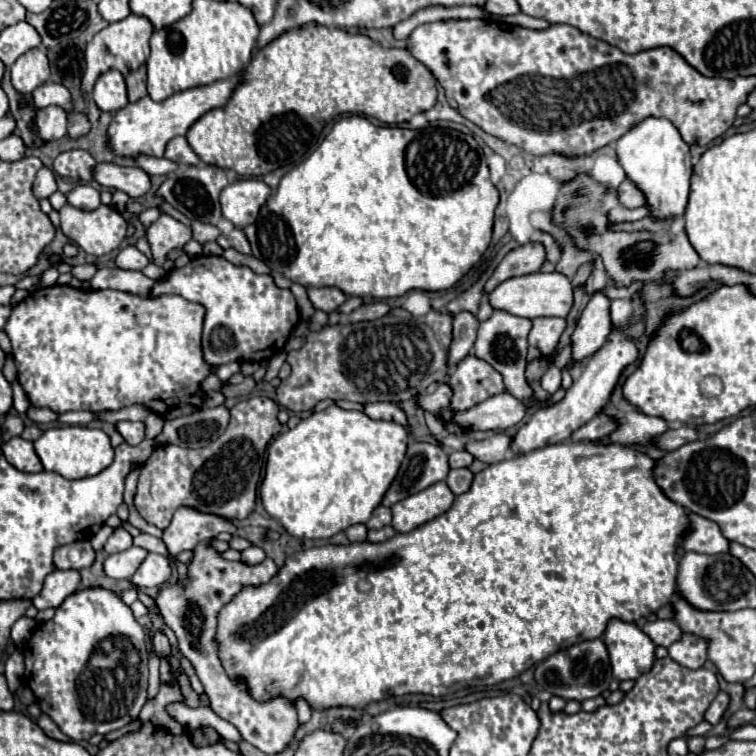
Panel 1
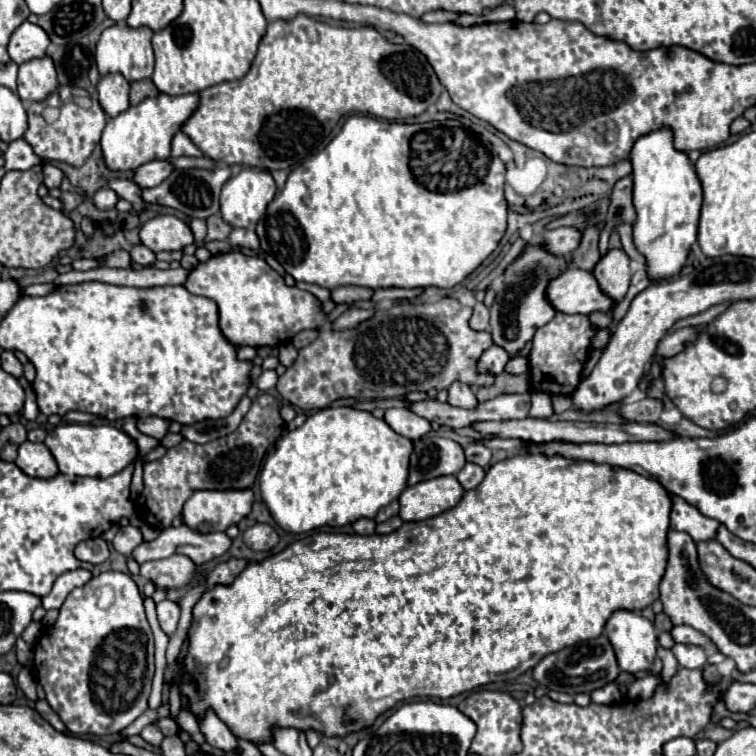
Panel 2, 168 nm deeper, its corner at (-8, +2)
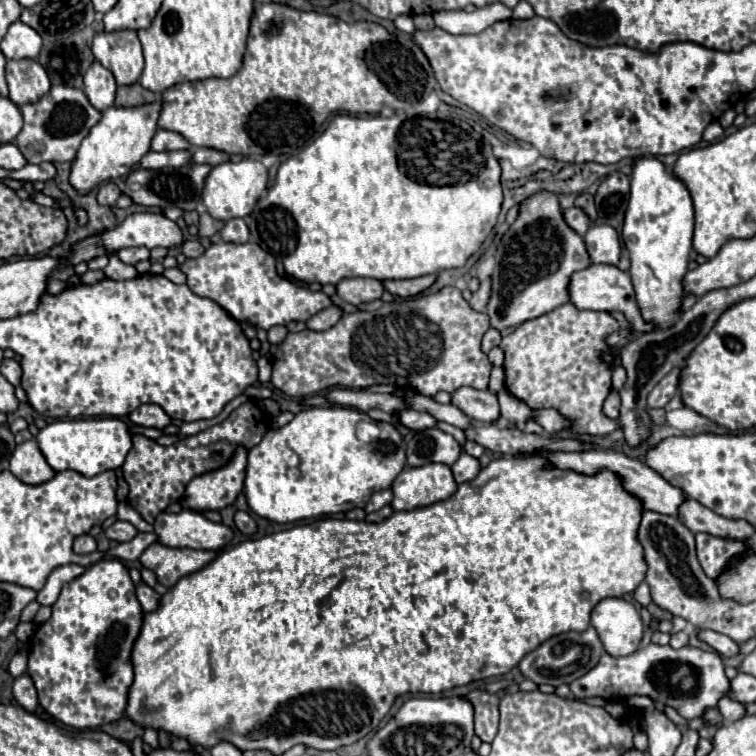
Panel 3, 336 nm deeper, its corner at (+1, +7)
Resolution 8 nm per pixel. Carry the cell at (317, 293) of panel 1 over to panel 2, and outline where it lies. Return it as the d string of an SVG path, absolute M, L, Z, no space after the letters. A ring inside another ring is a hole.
M346 285L346 287L336 287L332 289L332 301L336 305L352 305L354 301L362 301L362 299L370 299L372 297L372 289L362 289L362 287L354 287L354 285Z

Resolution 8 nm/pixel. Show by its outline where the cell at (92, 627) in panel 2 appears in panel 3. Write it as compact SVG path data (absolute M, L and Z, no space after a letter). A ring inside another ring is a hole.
M111 558L111 560L99 560L97 564L91 564L87 568L85 574L81 574L77 580L65 584L65 588L61 590L61 596L59 600L53 604L53 614L51 618L41 624L35 632L35 636L31 638L31 646L29 646L29 674L31 678L35 680L35 686L37 686L37 692L39 692L39 704L45 708L47 714L51 714L55 720L63 722L65 726L71 726L71 728L77 728L77 730L91 730L91 728L101 728L103 724L111 724L115 720L119 720L123 716L123 710L125 710L125 704L127 704L127 690L129 690L129 684L133 682L133 666L131 666L131 650L133 650L133 642L135 638L139 636L139 630L141 630L141 622L143 622L143 610L141 610L141 604L135 596L135 584L133 580L129 578L129 572L127 568L117 560L117 558Z

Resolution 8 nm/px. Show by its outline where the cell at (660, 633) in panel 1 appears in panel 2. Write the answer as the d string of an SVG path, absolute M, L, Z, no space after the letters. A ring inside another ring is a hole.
M676 625L676 627L672 627L670 629L670 635L672 635L672 639L676 643L694 643L694 645L702 645L704 649L714 647L714 643L706 635L698 633L696 629L692 629L688 625Z

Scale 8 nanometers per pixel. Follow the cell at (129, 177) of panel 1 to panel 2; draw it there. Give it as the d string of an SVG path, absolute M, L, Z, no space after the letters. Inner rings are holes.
M150 161L150 163L144 163L138 169L134 169L132 181L140 189L148 189L148 187L160 185L170 173L172 173L172 165L168 161Z

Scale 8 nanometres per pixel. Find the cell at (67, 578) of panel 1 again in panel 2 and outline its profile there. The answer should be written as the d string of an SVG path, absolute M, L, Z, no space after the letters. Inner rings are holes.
M74 569L74 571L62 573L62 575L56 579L52 591L50 591L46 597L42 597L44 609L60 609L62 603L66 601L66 597L68 597L68 593L70 593L72 589L76 589L76 587L82 587L82 585L88 583L90 579L92 579L92 573L90 573L88 569Z

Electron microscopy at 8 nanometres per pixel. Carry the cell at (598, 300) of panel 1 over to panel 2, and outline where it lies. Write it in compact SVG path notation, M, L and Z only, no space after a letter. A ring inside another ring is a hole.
M622 249L608 251L608 255L598 261L598 265L594 269L594 277L596 277L602 293L614 305L618 305L630 287L628 255Z

